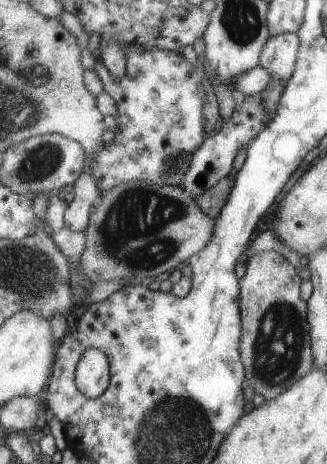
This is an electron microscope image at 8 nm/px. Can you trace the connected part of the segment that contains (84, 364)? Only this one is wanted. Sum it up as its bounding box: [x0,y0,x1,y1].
[76,347,111,399]

